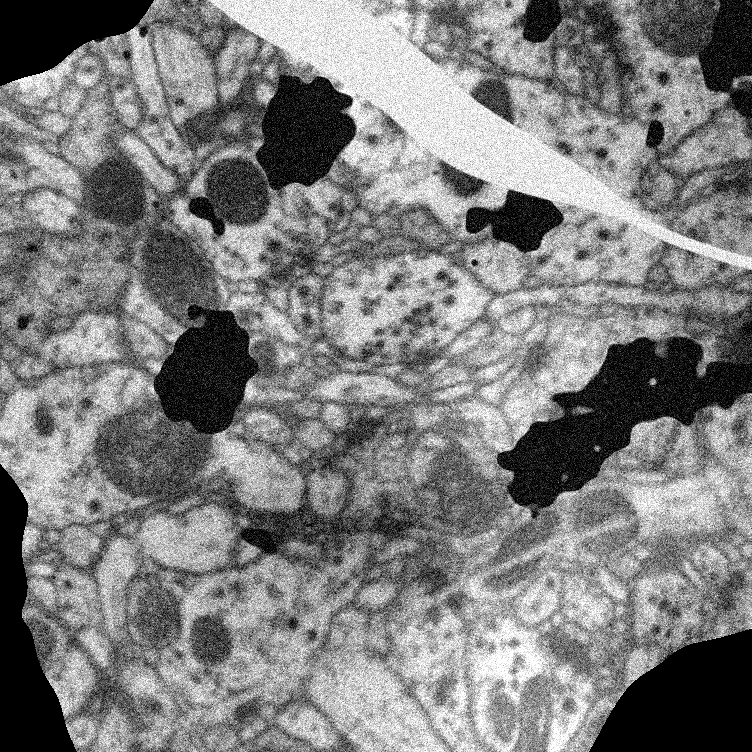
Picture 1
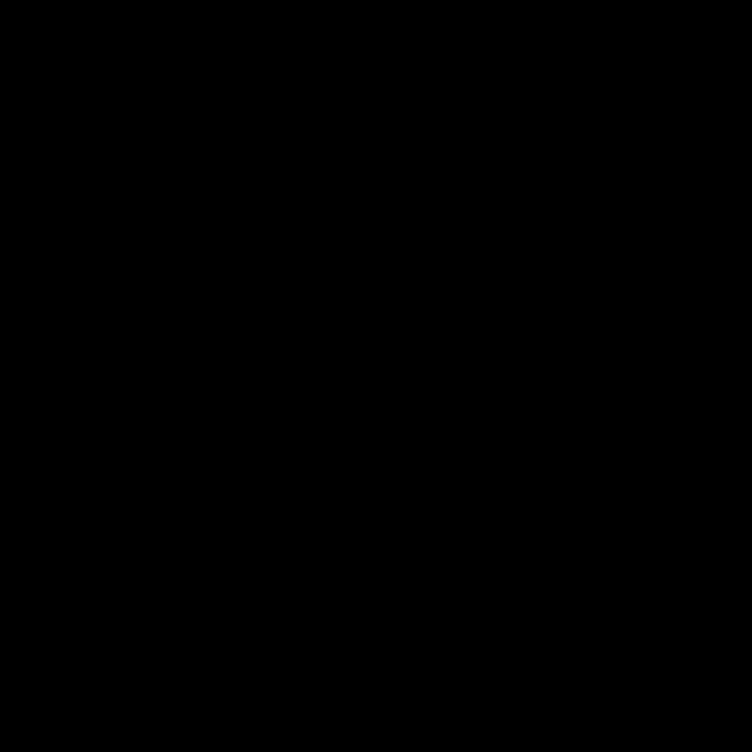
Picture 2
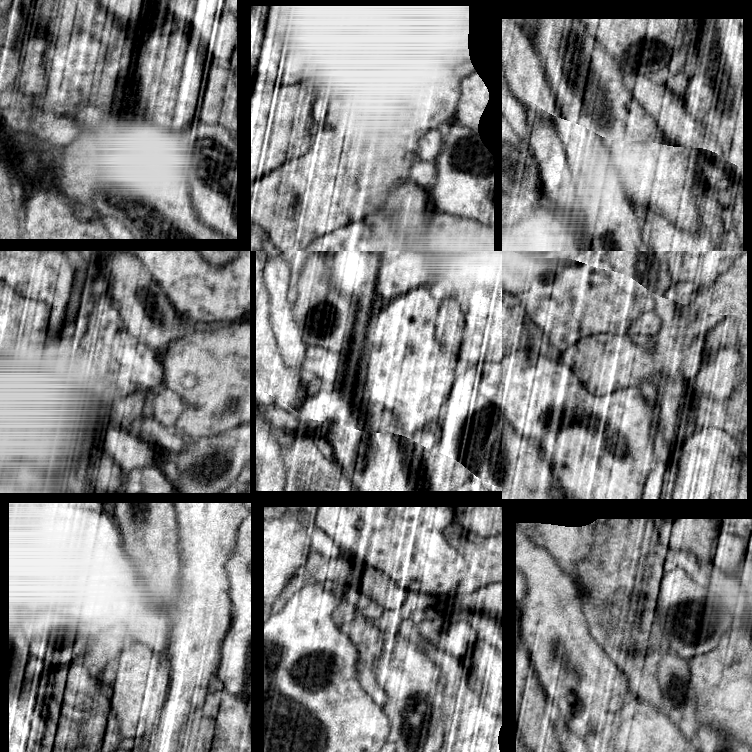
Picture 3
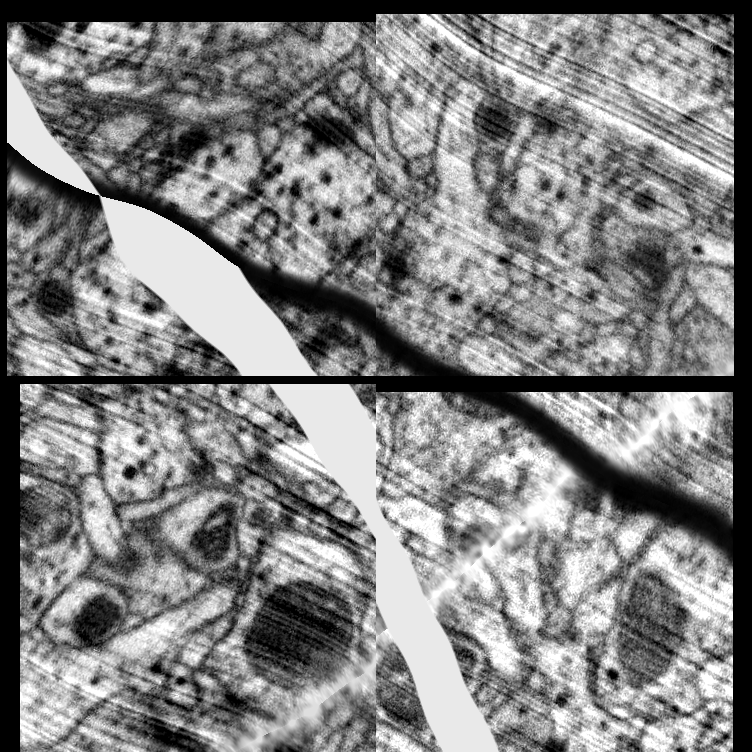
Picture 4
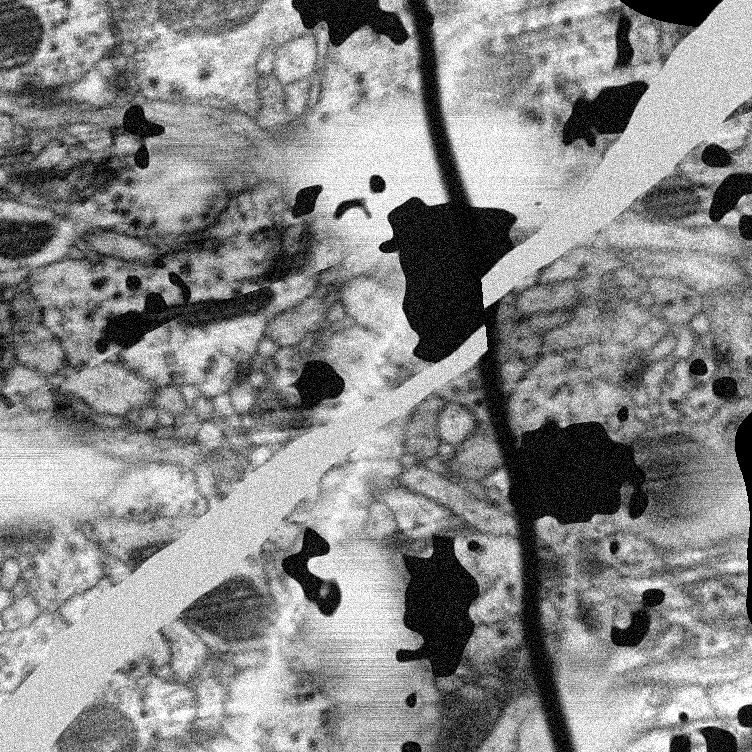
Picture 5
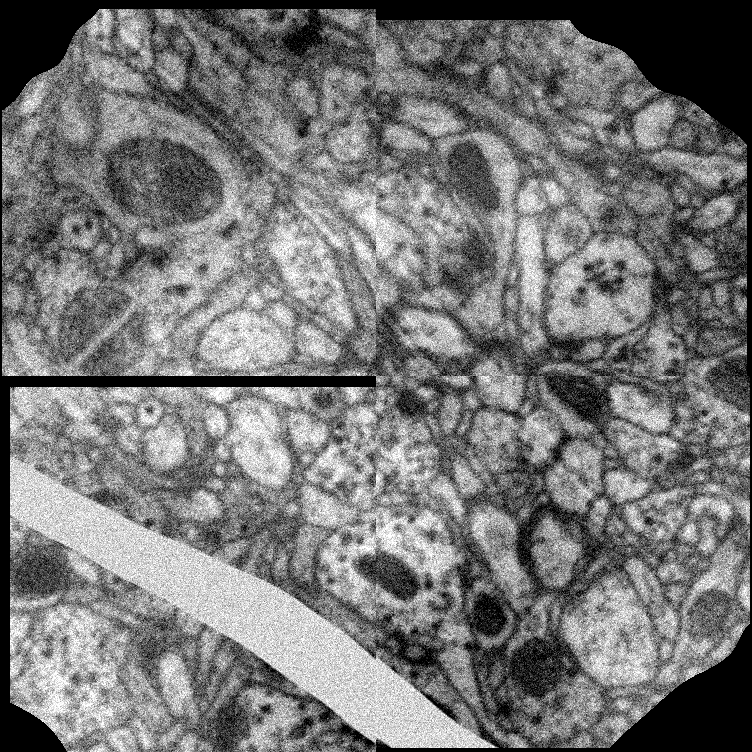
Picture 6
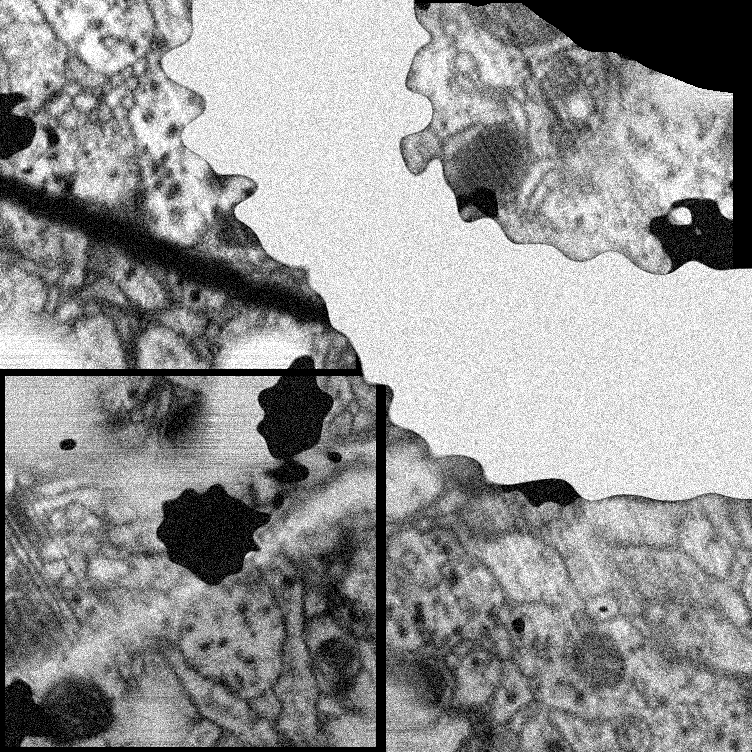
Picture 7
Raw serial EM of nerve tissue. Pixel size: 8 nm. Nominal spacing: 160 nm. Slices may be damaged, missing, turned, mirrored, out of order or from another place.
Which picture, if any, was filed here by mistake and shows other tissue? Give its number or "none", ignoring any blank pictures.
3

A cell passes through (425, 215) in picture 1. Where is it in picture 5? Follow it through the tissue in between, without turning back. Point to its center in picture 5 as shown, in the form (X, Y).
(286, 329)

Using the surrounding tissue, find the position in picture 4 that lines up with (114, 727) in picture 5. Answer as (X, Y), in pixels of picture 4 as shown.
(58, 688)

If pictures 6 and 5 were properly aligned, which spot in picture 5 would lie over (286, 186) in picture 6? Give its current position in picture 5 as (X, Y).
(551, 553)

